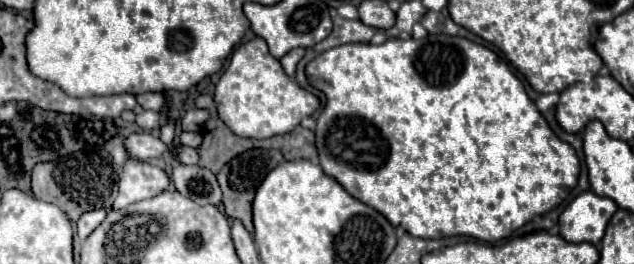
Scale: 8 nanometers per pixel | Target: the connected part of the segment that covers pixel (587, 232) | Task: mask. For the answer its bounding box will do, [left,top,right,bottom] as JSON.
[559,191,617,245]

